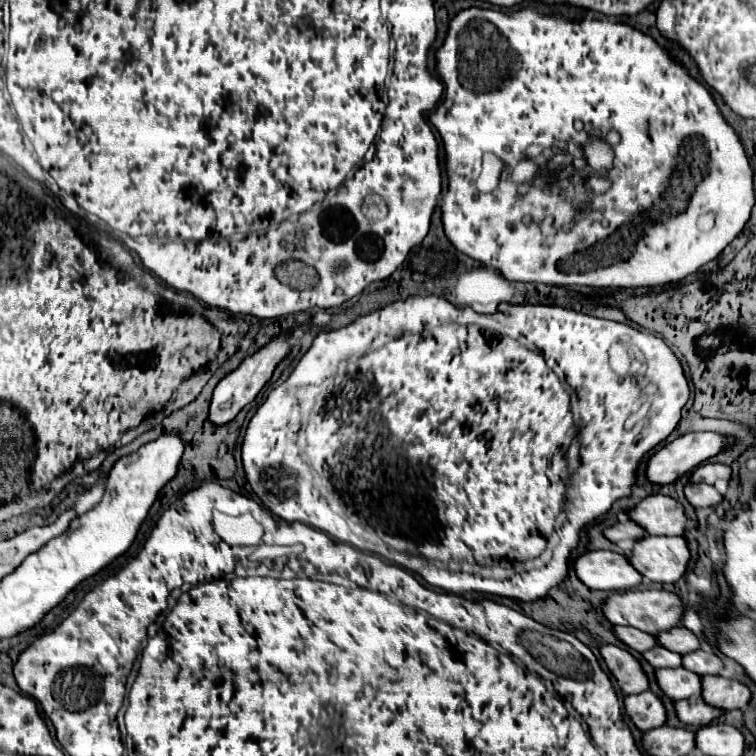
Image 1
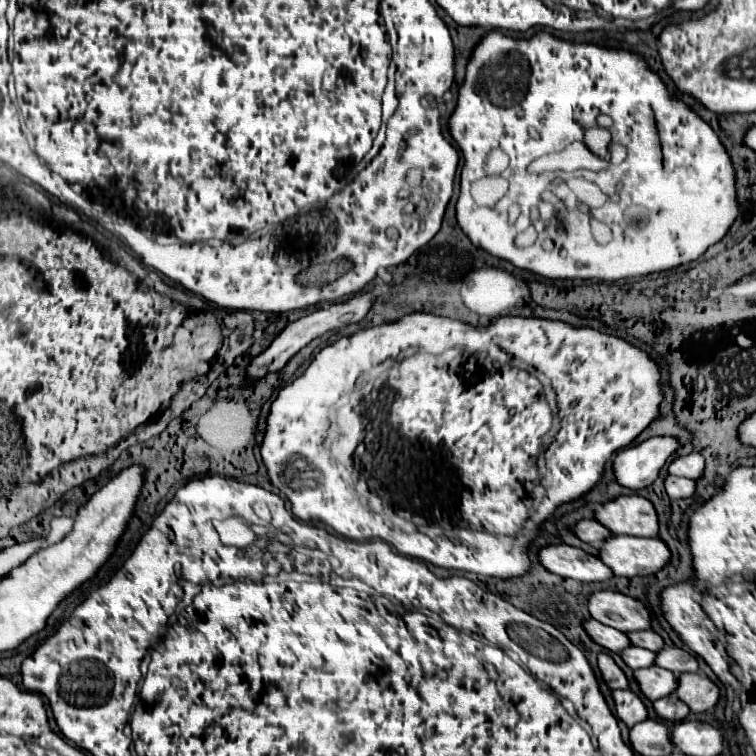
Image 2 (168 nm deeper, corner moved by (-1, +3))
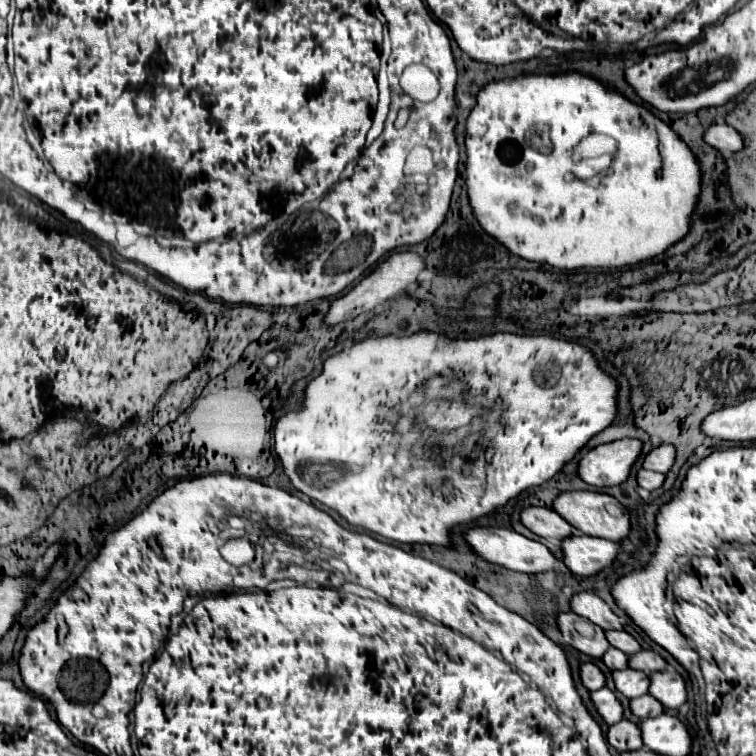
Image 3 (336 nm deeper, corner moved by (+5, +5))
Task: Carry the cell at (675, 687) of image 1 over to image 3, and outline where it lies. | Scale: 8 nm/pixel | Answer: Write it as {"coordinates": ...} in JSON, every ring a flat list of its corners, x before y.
{"coordinates":[[622,669,622,671,612,671,614,677,614,687,628,699,640,697,648,693,648,673,644,671,634,671,634,669]]}

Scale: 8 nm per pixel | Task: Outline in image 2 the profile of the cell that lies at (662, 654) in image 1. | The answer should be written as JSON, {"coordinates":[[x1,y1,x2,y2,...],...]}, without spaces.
{"coordinates":[[636,645,624,649,620,655,622,655,624,663,626,663,628,667,632,667,632,669,650,667,650,665,654,665,654,657,656,657,656,653,652,653,652,651,648,651,648,649,640,649,640,647,636,647]]}

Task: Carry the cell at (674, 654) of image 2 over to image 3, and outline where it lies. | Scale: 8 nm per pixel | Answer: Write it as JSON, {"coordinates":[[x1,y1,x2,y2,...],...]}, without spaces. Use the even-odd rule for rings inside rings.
{"coordinates":[[638,651,636,655,630,655,628,667,644,671,644,673,654,673,654,671,666,669,666,661,654,651],[646,665,654,665,654,667,646,667]]}

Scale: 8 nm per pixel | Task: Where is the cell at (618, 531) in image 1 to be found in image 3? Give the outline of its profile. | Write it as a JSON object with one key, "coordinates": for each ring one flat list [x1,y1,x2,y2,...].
{"coordinates":[[522,507,520,523,544,539,564,539,572,535,572,527,564,523,564,519,554,509,548,507]]}

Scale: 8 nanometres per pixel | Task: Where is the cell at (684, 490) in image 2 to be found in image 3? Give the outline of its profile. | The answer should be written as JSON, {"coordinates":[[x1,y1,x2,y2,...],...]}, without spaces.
{"coordinates":[[640,469,638,475,636,475,636,483,638,483,638,487,642,487,646,491,652,491,652,489,658,489,664,483,664,475,656,473,656,471]]}

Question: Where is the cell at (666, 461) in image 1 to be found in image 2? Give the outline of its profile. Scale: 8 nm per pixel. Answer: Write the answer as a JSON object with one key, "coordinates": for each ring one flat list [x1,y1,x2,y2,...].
{"coordinates":[[652,437,640,445,618,451,614,459,618,483,628,489,644,489,652,485,678,447,680,441,676,437]]}

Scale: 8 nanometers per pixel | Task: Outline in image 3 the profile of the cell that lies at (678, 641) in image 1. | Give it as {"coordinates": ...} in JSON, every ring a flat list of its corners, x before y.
{"coordinates":[[606,631,606,639,612,647,624,651,626,655,634,655,640,651,638,641,632,635,628,635,626,631]]}

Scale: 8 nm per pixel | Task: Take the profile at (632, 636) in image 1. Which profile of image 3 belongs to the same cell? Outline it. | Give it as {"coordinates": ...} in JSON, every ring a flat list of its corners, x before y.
{"coordinates":[[568,611,568,613,560,613,556,617,558,629,564,637,564,641,578,649,584,655,590,655,594,659,600,659,604,655,604,651,608,651,610,643,604,637,604,631,600,627,596,627,594,623,590,623,588,619]]}

